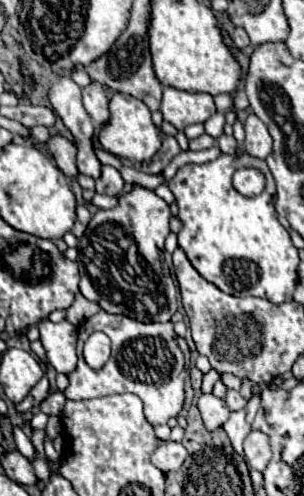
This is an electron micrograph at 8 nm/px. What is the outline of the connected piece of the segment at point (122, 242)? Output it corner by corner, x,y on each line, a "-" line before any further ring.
133,184
129,192
119,194
119,202
111,210
97,210
97,214
91,218
85,240
87,244
101,246
105,252
105,260
119,266
121,280
125,282
121,286
119,300
115,302
111,296
105,296
99,292
99,286
95,280
83,270
79,290
87,300
99,302
103,310
113,314
125,314
129,318
141,320
141,322
167,322
177,312
177,288
173,284
173,278
169,276
169,270
163,260
163,242
169,234
169,204
161,200
153,190
143,188
141,184

